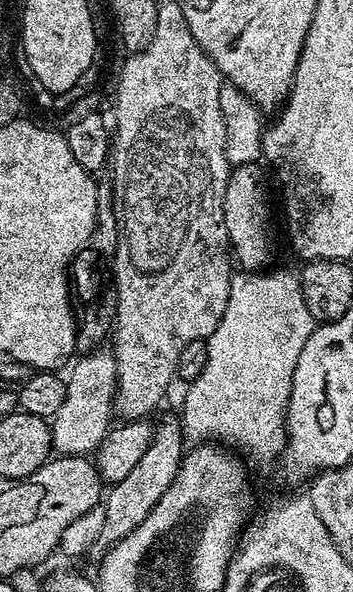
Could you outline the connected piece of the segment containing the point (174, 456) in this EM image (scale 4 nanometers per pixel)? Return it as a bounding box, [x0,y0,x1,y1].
[98,421,184,548]

